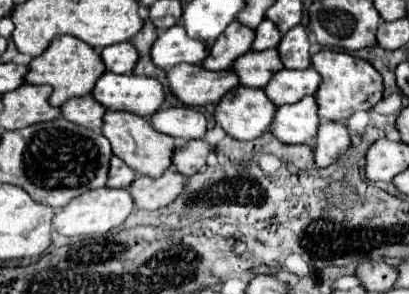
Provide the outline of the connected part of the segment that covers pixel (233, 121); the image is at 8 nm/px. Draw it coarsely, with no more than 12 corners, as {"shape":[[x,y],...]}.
{"shape":[[263,89],[227,93],[215,121],[227,135],[251,141],[275,119]]}

